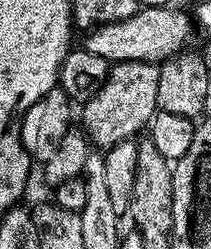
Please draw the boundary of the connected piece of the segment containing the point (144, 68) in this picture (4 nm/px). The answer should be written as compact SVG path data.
M142 61L118 63L109 70L108 80L82 107L82 130L93 148L107 149L118 145L118 141L136 139L147 128L150 117L158 110L159 72L157 64Z

